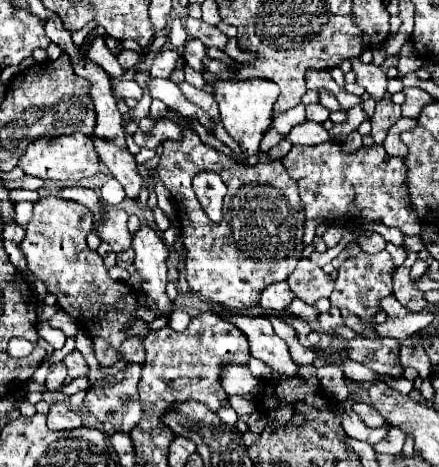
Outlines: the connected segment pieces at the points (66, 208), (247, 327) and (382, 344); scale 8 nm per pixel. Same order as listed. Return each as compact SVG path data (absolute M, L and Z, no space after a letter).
M46 196L34 204L34 216L28 222L20 250L34 276L42 280L52 294L56 294L58 306L80 322L78 326L90 336L100 366L110 368L116 362L122 362L120 346L132 336L142 342L146 334L150 334L150 328L148 322L134 316L140 302L130 284L112 280L102 264L102 256L88 248L86 236L92 228L94 218L88 208L78 202Z
M214 306L214 312L234 322L250 342L250 352L254 358L266 362L270 368L286 374L296 376L298 366L290 358L286 342L272 330L272 324L264 316L244 316L244 314L232 314L218 306Z
M354 338L344 342L340 348L344 348L346 356L354 362L360 362L368 366L378 376L390 376L400 378L404 368L398 360L398 348L400 340L394 338Z

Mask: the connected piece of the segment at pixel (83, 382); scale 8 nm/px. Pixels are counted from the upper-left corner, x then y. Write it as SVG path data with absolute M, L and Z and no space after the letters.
M84 376L84 378L76 378L76 380L73 380L68 384L68 386L62 386L60 390L62 392L66 392L66 394L76 394L76 392L80 392L80 390L86 390L86 388L89 388L89 380Z

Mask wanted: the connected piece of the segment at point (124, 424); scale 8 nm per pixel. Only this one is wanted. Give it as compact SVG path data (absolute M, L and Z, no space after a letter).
M128 364L124 378L114 386L92 386L84 398L84 406L100 422L110 422L116 432L130 432L142 418L138 402L140 366Z

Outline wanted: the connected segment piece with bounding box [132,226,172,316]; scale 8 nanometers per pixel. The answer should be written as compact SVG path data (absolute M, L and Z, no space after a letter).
M140 226L134 232L134 242L132 248L136 252L134 266L142 274L142 288L144 292L156 302L158 310L168 316L172 302L166 298L166 258L168 258L168 248L160 240L160 236L148 228Z

